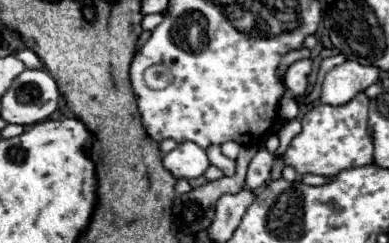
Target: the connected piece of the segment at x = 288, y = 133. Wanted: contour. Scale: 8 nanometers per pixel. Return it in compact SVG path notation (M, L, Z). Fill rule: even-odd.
M287 120L287 122L283 122L281 130L277 132L277 136L279 136L279 140L281 140L281 146L279 146L277 152L275 152L277 158L283 158L283 154L285 154L287 146L289 146L289 142L297 136L299 130L301 130L301 122L299 122L299 120Z

